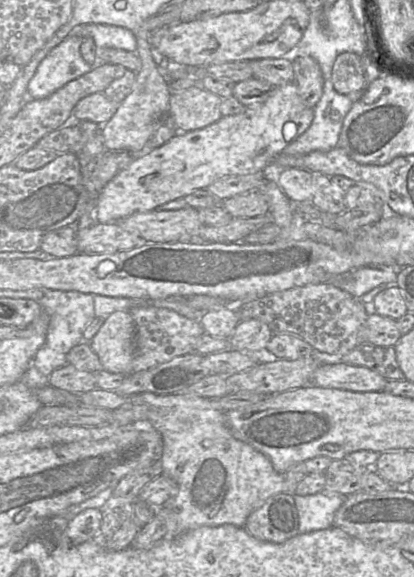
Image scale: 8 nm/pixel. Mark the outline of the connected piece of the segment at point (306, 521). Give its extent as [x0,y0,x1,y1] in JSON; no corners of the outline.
[294,491,347,535]

